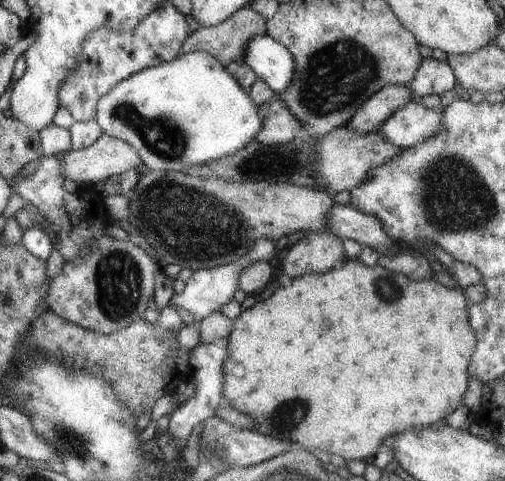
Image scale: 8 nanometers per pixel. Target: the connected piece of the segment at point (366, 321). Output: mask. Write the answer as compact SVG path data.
M346 258L342 266L330 268L322 273L305 273L292 279L290 286L278 286L266 300L260 300L239 313L232 320L233 328L227 337L227 358L223 365L221 385L222 404L248 414L255 423L258 433L294 442L304 451L317 448L329 456L336 454L346 460L373 456L381 443L408 427L430 427L445 419L461 403L468 384L470 354L476 345L473 331L467 324L467 303L463 290L454 286L446 288L431 279L410 279L402 274L374 264L367 266L357 259Z

